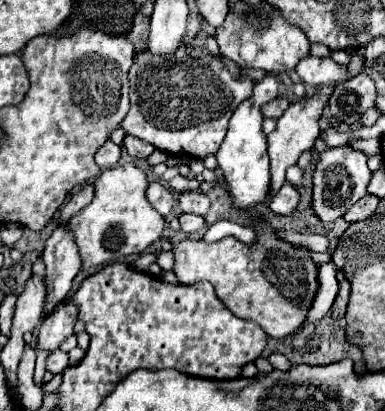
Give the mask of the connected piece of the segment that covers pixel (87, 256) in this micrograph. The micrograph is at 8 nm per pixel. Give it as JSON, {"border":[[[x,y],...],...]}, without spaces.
{"border":[[[123,164],[117,168],[105,170],[95,180],[95,198],[89,206],[77,212],[69,224],[75,232],[75,240],[79,244],[83,268],[93,268],[101,264],[109,264],[115,258],[141,254],[147,246],[151,246],[157,238],[161,238],[165,220],[159,212],[147,202],[147,174],[135,164]]]}

